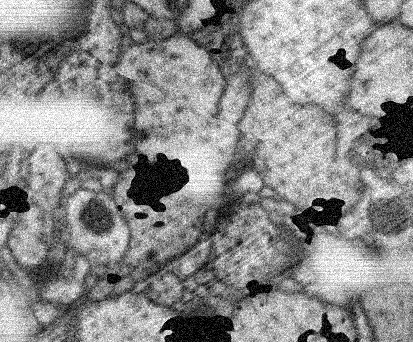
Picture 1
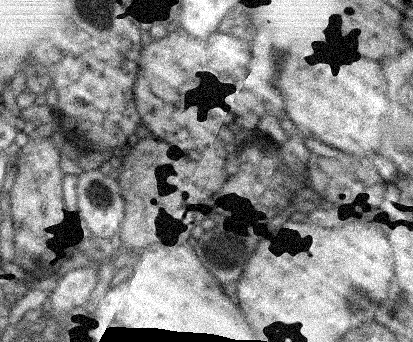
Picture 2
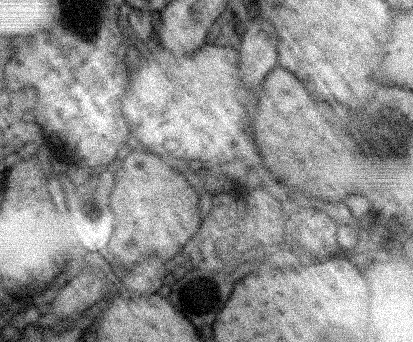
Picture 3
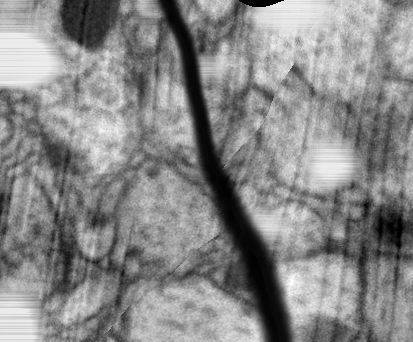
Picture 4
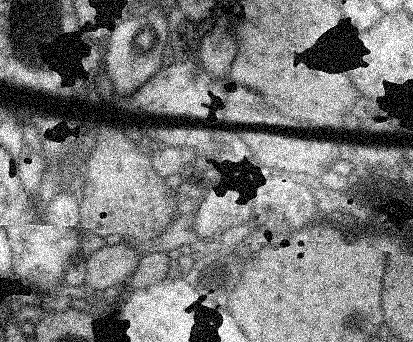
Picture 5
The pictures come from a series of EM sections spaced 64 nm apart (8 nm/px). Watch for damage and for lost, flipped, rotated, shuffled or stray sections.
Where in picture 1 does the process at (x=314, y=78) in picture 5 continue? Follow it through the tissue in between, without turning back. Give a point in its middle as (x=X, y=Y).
(x=308, y=36)

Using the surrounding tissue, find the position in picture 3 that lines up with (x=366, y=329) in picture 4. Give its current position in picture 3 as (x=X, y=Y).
(x=371, y=339)

